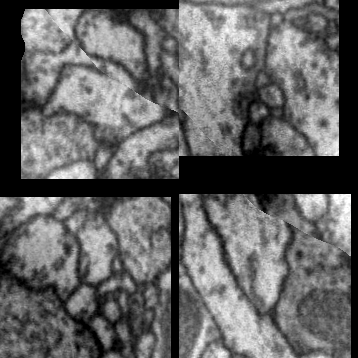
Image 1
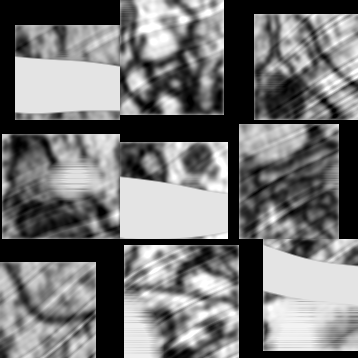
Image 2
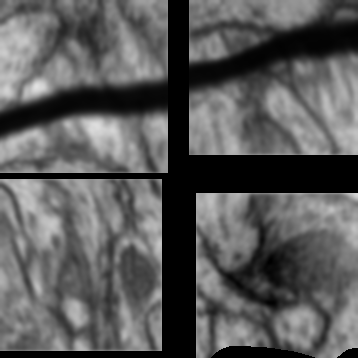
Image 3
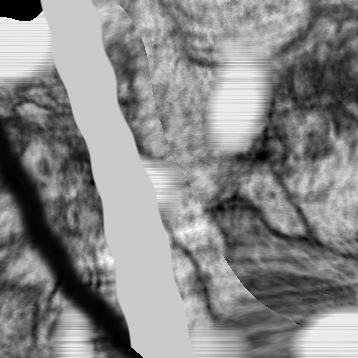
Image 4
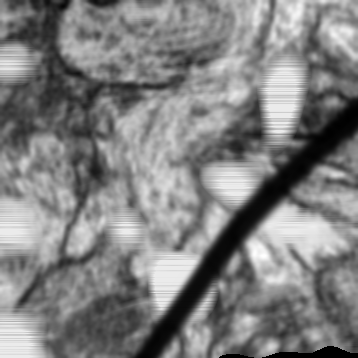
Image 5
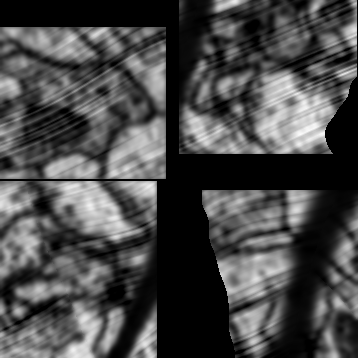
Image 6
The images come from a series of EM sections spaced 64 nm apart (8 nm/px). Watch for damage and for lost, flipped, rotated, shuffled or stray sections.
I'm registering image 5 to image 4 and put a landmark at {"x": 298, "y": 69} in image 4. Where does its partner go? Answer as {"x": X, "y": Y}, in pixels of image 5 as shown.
{"x": 64, "y": 91}

